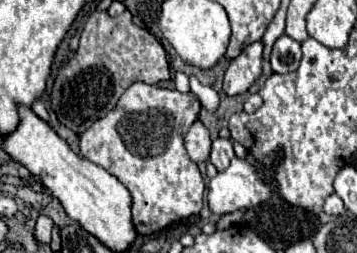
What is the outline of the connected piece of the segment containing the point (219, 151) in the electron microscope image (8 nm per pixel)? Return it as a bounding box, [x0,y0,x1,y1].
[211,137,235,171]

